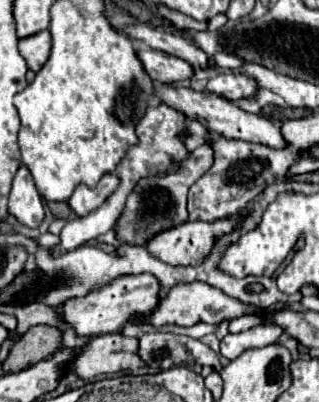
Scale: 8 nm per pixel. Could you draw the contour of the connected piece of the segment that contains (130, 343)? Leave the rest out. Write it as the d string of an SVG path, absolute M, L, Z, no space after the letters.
M105 334L91 338L73 362L73 370L79 378L95 378L99 374L115 374L121 370L143 368L141 356L137 356L137 338L123 334Z

